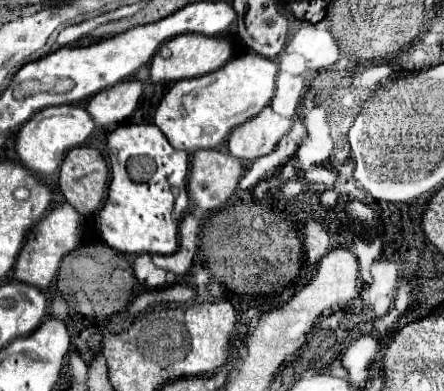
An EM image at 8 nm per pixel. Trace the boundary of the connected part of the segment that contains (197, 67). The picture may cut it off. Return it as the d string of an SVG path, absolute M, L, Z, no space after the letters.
M184 33L162 43L160 49L154 53L150 63L150 79L152 83L168 83L168 81L202 77L206 73L220 69L230 57L232 57L232 45L226 39L202 37L198 33L188 33L188 35Z

